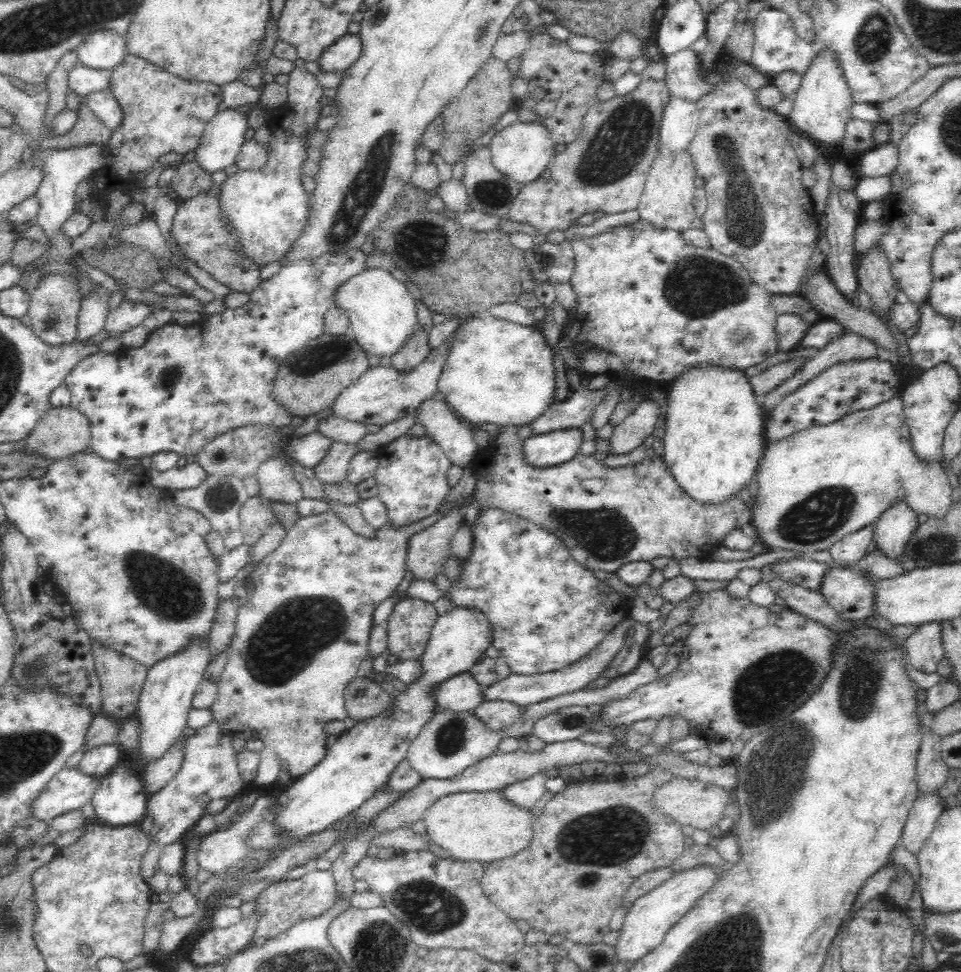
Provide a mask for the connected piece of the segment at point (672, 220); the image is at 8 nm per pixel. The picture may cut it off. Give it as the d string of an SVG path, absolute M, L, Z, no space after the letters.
M687 150L678 154L668 154L655 158L649 170L644 192L637 210L642 223L650 223L660 229L671 229L682 234L692 229L692 223L698 219L695 212L695 187L700 184L696 169Z

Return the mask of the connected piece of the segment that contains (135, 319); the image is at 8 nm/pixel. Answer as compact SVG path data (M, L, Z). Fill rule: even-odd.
M123 301L118 308L112 309L108 314L102 333L106 337L119 336L134 326L139 326L142 319L152 312L153 306Z

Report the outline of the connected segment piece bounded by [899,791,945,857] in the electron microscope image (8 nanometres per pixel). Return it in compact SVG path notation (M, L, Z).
M938 791L926 798L917 796L904 825L899 844L912 856L917 857L944 809L940 804Z

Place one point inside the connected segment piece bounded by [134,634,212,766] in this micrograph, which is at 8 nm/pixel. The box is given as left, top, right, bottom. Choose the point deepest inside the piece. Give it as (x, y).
(171, 683)

